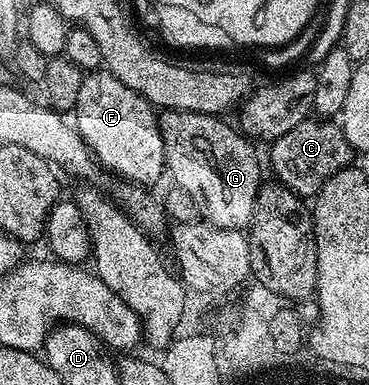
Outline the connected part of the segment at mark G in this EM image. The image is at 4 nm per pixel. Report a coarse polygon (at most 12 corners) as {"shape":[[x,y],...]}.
{"shape":[[165,110],[167,173],[199,217],[248,227],[255,145],[215,114]]}

